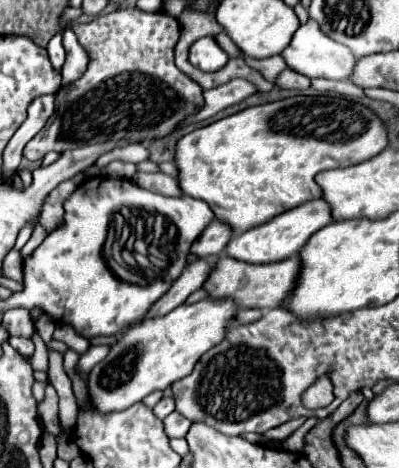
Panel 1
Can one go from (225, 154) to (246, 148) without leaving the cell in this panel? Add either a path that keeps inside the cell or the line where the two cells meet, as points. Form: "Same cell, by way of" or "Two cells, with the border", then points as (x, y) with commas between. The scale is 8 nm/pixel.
Same cell, by way of (235, 149)

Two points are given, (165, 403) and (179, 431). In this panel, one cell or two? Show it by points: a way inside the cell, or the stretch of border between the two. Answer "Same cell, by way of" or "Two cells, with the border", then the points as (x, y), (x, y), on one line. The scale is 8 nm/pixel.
Two cells, with the border (163, 421), (165, 420), (165, 418), (167, 418), (167, 416), (169, 416), (169, 414), (171, 414), (171, 412), (176, 411)

